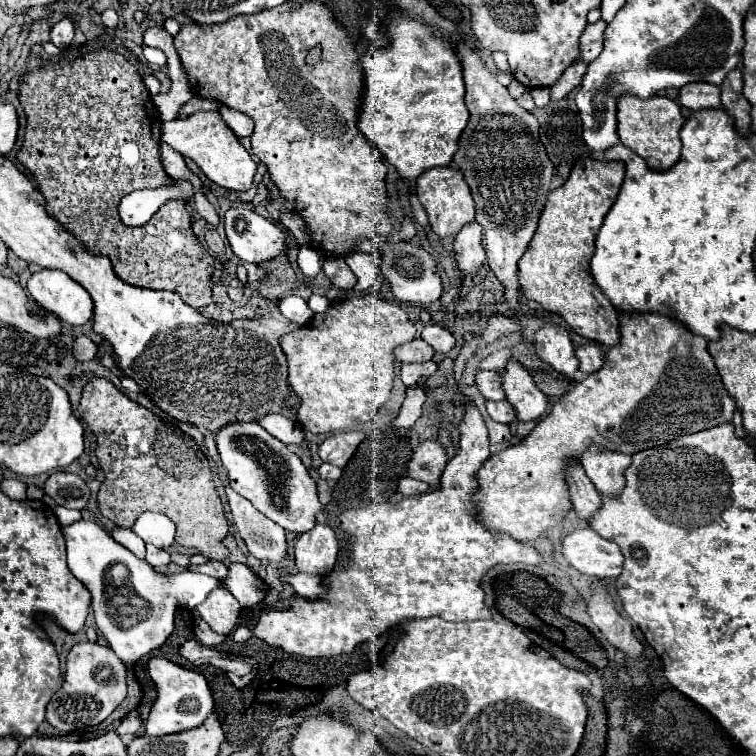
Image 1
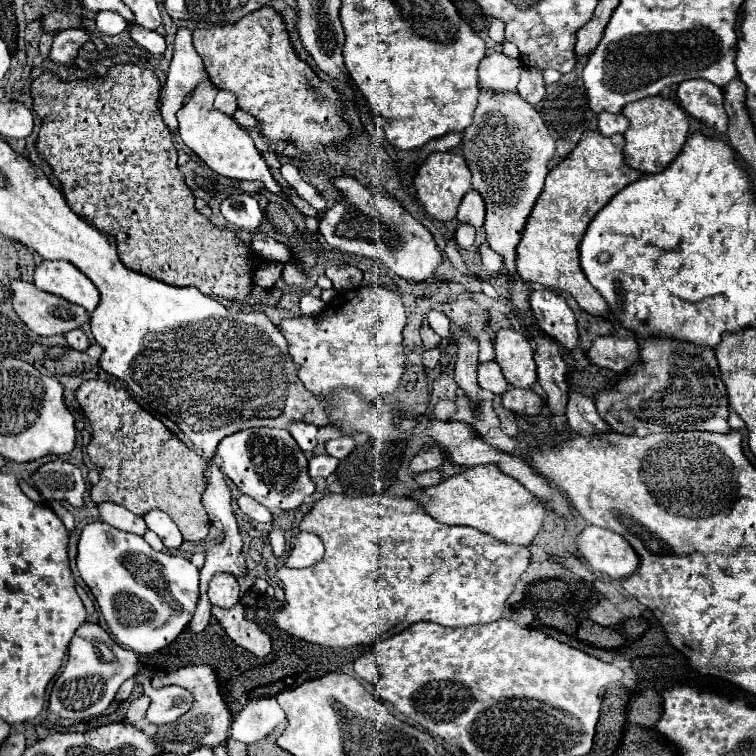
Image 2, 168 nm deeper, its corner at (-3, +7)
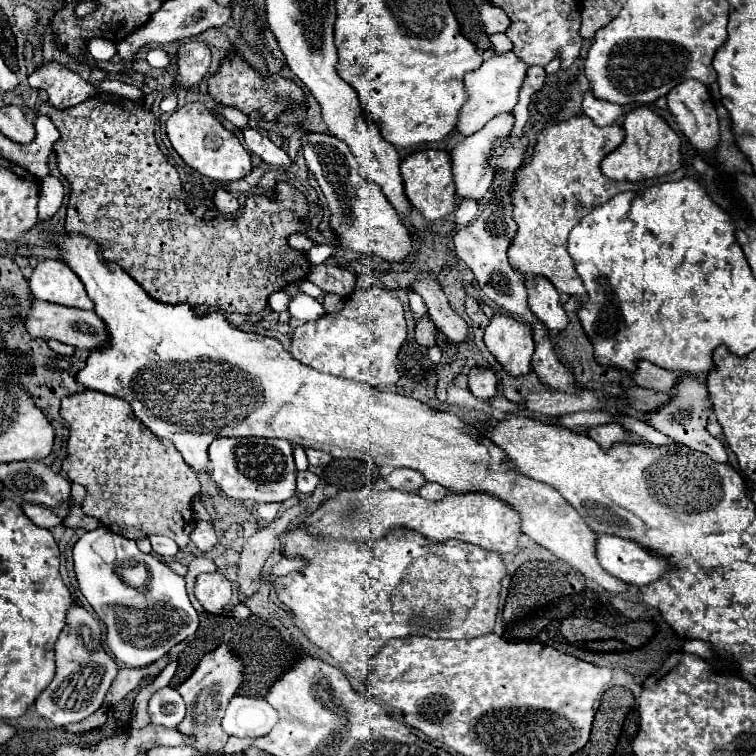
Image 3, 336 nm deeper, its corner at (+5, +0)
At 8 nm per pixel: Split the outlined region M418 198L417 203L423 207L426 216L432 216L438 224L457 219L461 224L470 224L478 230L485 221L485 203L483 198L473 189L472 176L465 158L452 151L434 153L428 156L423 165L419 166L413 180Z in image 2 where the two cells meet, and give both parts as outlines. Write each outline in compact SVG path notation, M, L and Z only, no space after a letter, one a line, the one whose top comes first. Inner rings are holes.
M452 151L428 156L423 165L419 166L413 183L418 194L417 203L423 207L428 218L432 216L430 220L435 220L440 225L456 219L462 199L473 189L472 176L465 158Z
M474 189L465 194L460 207L458 207L456 219L461 224L470 224L476 230L483 227L485 203L483 198Z

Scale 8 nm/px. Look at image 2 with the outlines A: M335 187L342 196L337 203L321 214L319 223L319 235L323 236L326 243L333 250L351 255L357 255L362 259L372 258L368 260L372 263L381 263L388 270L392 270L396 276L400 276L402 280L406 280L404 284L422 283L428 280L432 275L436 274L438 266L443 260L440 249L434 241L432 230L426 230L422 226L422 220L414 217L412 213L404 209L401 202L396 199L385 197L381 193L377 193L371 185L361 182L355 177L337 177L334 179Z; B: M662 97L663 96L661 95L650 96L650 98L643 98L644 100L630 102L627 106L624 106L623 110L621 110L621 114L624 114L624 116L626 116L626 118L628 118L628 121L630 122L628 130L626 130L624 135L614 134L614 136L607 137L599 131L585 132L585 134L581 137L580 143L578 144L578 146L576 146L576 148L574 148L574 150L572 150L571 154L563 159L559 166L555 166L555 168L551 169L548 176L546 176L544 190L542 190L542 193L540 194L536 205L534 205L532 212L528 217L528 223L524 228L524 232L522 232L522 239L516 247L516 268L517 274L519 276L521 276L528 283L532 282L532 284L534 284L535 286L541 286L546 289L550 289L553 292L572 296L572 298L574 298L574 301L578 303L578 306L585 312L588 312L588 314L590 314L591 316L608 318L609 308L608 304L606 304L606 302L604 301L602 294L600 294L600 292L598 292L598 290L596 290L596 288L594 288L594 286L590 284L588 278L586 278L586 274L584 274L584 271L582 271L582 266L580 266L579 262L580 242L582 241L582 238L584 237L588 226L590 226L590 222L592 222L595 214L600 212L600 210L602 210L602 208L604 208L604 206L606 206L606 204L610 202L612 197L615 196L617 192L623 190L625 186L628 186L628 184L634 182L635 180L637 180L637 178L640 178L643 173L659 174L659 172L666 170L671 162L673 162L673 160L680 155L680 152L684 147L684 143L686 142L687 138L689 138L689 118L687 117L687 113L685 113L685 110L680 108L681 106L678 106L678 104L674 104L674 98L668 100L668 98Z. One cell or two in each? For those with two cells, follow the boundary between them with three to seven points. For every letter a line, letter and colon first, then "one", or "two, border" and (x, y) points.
A: one
B: two, border (624, 135), (623, 155), (625, 160), (642, 173)

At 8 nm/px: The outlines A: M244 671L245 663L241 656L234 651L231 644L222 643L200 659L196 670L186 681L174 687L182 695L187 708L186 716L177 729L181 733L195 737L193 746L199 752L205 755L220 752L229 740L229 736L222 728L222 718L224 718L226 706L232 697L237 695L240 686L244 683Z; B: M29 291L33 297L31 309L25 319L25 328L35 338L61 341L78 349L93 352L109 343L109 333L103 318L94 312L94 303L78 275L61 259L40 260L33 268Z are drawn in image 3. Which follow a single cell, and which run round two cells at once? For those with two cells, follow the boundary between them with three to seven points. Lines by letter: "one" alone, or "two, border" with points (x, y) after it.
A: one
B: two, border (33, 299), (36, 298), (64, 306), (92, 310)

